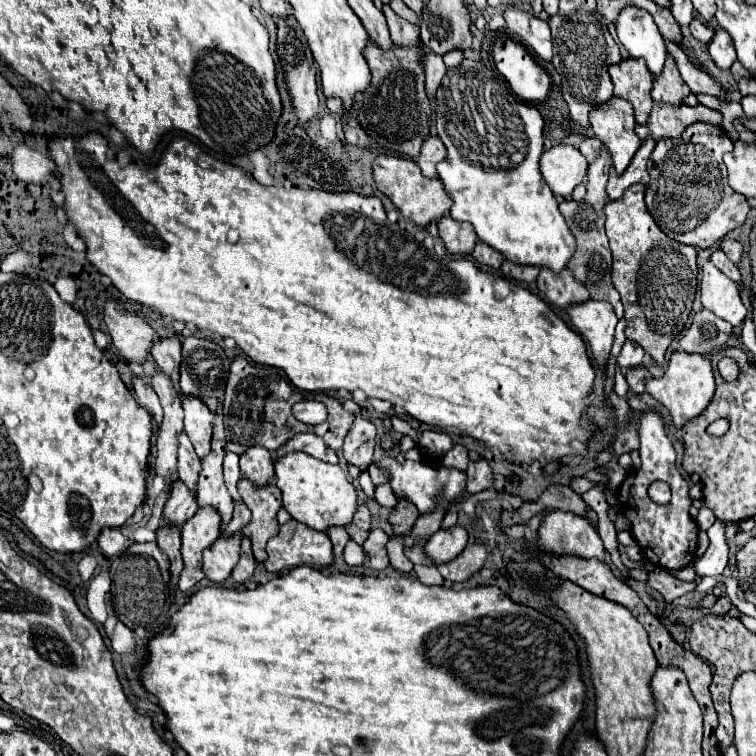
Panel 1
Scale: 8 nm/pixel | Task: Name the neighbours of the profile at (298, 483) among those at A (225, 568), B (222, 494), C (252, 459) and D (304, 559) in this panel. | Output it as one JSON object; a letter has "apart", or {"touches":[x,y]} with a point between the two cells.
{"A":"apart","B":"apart","C":{"touches":[273,468]},"D":{"touches":[309,525]}}

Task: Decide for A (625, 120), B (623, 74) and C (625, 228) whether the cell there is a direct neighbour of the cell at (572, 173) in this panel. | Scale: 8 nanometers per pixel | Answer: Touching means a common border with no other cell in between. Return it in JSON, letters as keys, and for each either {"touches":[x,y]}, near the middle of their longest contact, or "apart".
{"A":"apart","B":"apart","C":"apart"}

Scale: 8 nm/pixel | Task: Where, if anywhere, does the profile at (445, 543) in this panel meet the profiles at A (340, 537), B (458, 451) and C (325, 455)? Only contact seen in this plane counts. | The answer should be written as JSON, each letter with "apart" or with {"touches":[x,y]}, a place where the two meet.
{"A":"apart","B":"apart","C":"apart"}

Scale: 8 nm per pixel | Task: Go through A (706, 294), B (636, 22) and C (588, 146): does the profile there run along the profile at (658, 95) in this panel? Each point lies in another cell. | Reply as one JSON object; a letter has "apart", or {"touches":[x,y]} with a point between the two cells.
{"A":"apart","B":{"touches":[663,67]},"C":"apart"}

